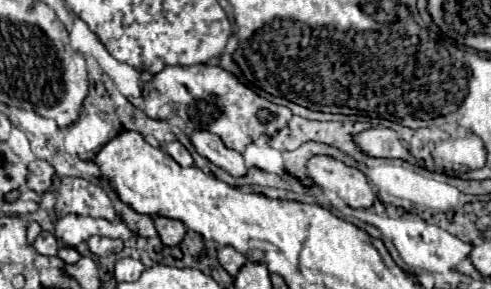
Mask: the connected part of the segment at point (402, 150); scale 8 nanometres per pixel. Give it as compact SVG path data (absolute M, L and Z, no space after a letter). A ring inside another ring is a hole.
M367 130L359 134L359 146L369 156L383 156L383 158L401 158L415 164L415 158L407 152L407 148L397 140L397 132L393 130Z

